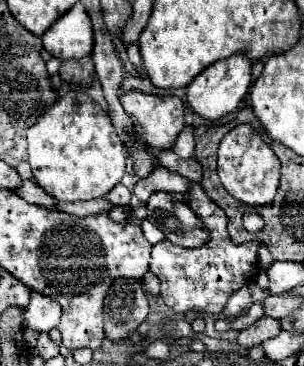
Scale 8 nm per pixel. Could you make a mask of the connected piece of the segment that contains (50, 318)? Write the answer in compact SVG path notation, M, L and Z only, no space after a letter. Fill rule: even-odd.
M37 292L31 294L31 300L25 308L27 328L33 328L37 332L49 332L59 324L59 318L61 318L61 306L57 300Z

